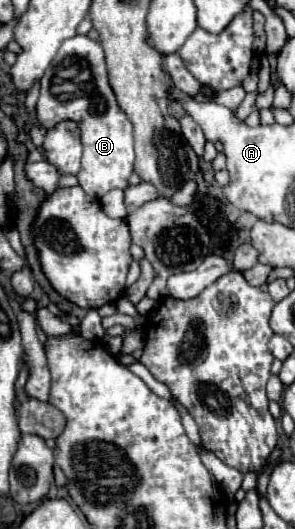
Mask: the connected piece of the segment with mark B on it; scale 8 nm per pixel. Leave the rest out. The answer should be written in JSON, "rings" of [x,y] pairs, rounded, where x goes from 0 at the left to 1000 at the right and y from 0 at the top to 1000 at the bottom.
{"rings":[[[254,66],[200,89],[166,130],[139,146],[125,225],[159,244],[207,225],[254,225],[275,236],[281,301],[261,338],[288,365],[308,372],[349,372],[383,353],[437,353],[437,331],[451,327],[458,301],[451,236],[397,198],[363,153],[363,123],[336,78],[315,78],[295,66]]]}

